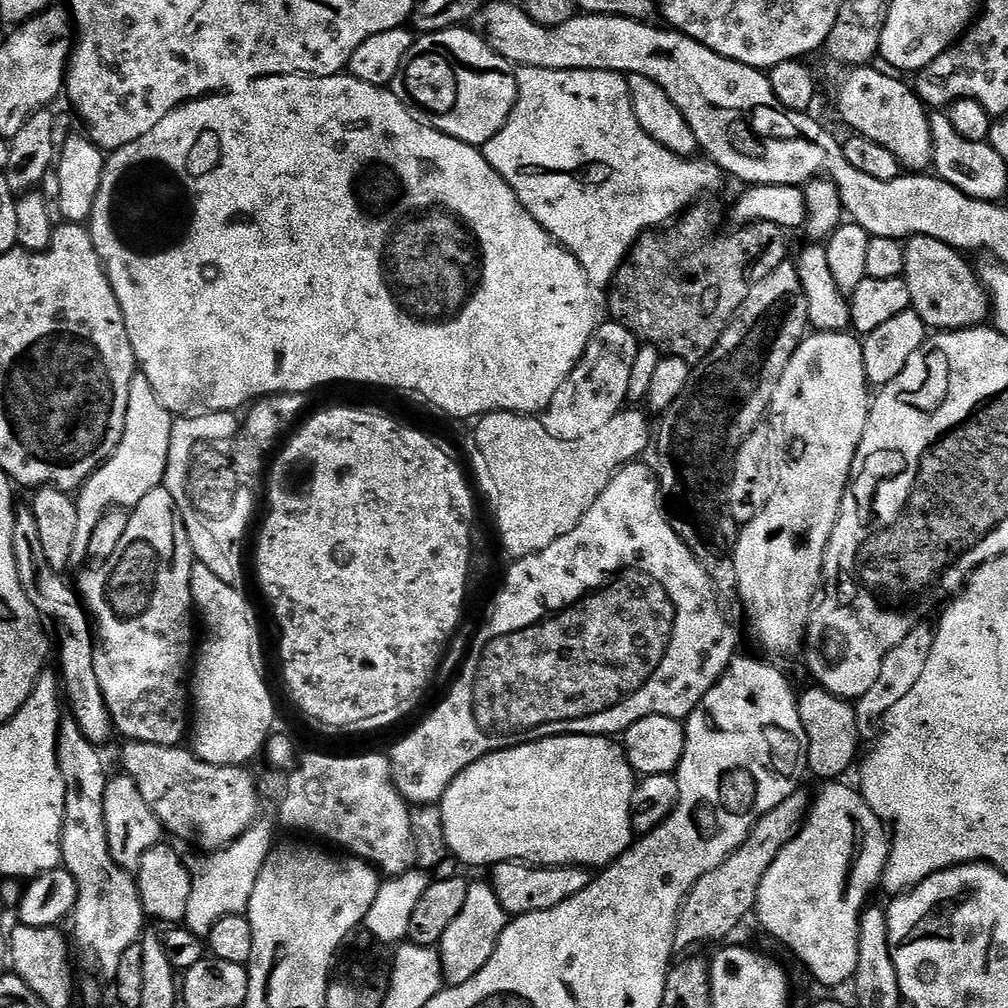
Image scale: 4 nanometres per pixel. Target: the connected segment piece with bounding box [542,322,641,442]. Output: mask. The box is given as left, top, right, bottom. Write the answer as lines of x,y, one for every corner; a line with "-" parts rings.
615,322
607,323
601,323
597,327
582,358
574,366
574,370
566,378
566,382
562,382
562,386
558,386
558,394
554,394
550,406
542,413
544,429
546,434
550,434
550,438
558,438
562,442
574,442
592,436
598,430
602,430
602,426
606,426
606,422
610,422
610,418
625,411
626,405
629,403
630,374
634,371
634,361
638,359
641,341
635,332
626,330
626,326

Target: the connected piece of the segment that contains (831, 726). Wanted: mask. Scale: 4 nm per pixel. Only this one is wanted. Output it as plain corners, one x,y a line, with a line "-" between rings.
811,686
799,693
800,721
808,739
808,772
821,776
821,781
836,782
852,763
855,765
856,751
862,747
858,734
855,707
842,696
819,686

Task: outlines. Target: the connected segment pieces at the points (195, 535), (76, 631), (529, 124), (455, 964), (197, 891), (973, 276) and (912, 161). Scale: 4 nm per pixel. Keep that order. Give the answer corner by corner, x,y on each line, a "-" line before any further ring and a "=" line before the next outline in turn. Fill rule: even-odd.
205,412
173,419
172,429
170,430
170,454
166,454
166,474
164,475
162,487
170,494
170,498
174,498
174,502
178,506
178,514
182,514
182,522
186,526
186,534
190,538
195,563
214,570
214,574
218,574
218,578
222,578
222,582
226,582
226,586
241,589
245,585
246,576
235,576
234,569
228,565
228,560
225,560
224,556
220,554
220,547
216,547
216,544
213,543
213,539
204,530
200,517
196,516
191,504
188,504
187,497
183,495
182,487
182,470
186,468
187,461
191,460
192,456
195,455
196,448
202,442
223,437
220,435
223,434
224,428
231,426
232,419
234,419
234,416
231,412
=
31,507
16,509
14,522
14,558
18,562
18,576
26,598
34,602
41,617
50,625
54,640
60,643
60,668
58,675
62,681
62,696
71,719
78,722
82,734
92,744
105,746
114,737
112,715
106,706
102,686
98,686
98,670
94,670
94,654
97,641
94,639
94,626
78,595
77,589
64,581
65,577
46,558
42,542
38,539
38,522
34,522
=
520,68
516,74
516,85
518,86
518,98
506,126
490,142
482,145
482,151
486,162
495,172
506,181
514,190
514,194
526,206
526,210
551,236
557,240
562,247
582,266
589,284
593,289
607,289
612,281
616,279
616,272
624,265
628,259
637,240
650,232
675,221
677,217
688,211
693,204
701,199
703,192
716,192
726,181
725,173
720,171
717,164
713,164
707,158
685,158
674,154
670,150
663,148
642,126
638,126
638,118
634,114
634,106
630,98
628,89
628,76
619,72
607,72
606,70
546,70
545,68
=
469,883
466,902
454,923
448,927
446,934
442,934
442,942
438,946
442,970
444,971
445,985
451,986
470,982
486,962
490,962
490,954
498,946
498,938
502,938
502,930
506,930
510,917
508,912
498,902
491,883
=
258,816
251,827
245,830
230,847
200,854
204,856
195,857
189,853
184,856
184,865
192,876
190,901
184,926
193,934
206,938
215,922
224,917
247,913
258,874
261,873
266,858
275,848
278,838
276,837
278,824
275,819
272,820
=
913,236
904,244
906,266
903,280
907,282
912,299
911,311
922,318
922,322
932,330
960,332
964,328
981,327
990,316
990,297
984,288
975,267
968,265
969,257
951,248
946,242
929,236
=
856,66
844,80
836,106
840,116
858,136
865,136
878,146
886,146
909,173
924,174
933,167
934,142
929,109
923,100
895,75
879,72
876,66

